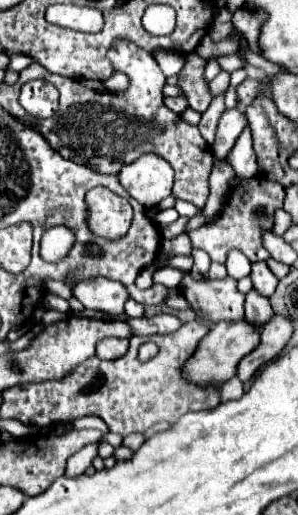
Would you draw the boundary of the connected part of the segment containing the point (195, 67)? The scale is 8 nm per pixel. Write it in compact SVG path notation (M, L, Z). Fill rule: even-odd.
M192 52L186 58L186 66L180 72L180 84L178 84L186 92L190 108L196 112L204 112L212 102L208 84L204 84L202 80L202 70L204 70L204 60Z

